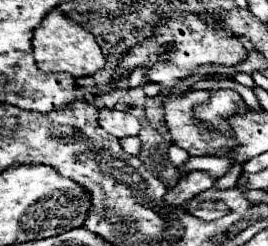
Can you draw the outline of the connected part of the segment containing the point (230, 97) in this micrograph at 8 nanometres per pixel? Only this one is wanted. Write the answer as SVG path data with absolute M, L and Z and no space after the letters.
M217 89L217 91L209 91L209 93L211 93L211 97L207 103L193 105L195 117L199 121L211 125L213 129L217 129L223 137L233 139L229 117L233 117L237 113L237 109L243 107L241 95L233 89Z

